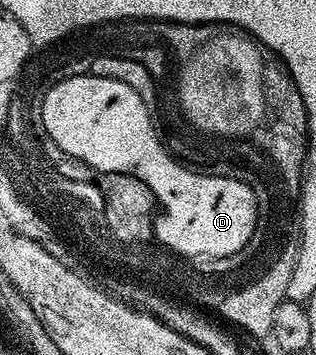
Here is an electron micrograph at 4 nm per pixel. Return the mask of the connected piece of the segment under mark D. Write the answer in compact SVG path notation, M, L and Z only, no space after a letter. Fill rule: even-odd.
M90 74L57 81L43 100L47 139L60 153L88 161L97 172L120 171L142 177L165 198L169 211L161 222L161 234L168 244L175 244L175 254L196 258L237 254L253 238L259 217L257 198L245 182L211 176L171 155L155 133L151 110L125 82Z

